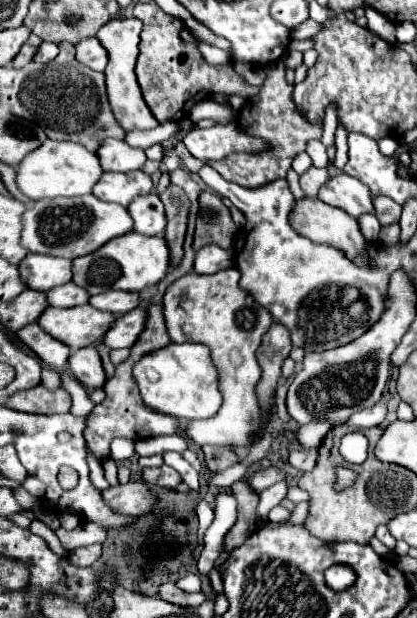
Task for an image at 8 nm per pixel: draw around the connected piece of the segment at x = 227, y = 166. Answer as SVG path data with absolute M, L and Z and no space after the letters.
M276 60L264 70L266 70L266 82L260 86L260 92L254 98L250 98L246 106L240 110L238 126L250 132L252 136L266 138L270 142L270 150L260 154L230 154L210 164L222 178L226 178L228 182L240 184L244 188L260 188L274 180L286 178L286 172L290 170L294 156L304 152L308 140L320 140L322 136L322 124L306 120L306 116L302 116L302 112L294 104L294 98L292 98L294 84L286 82L284 62Z

